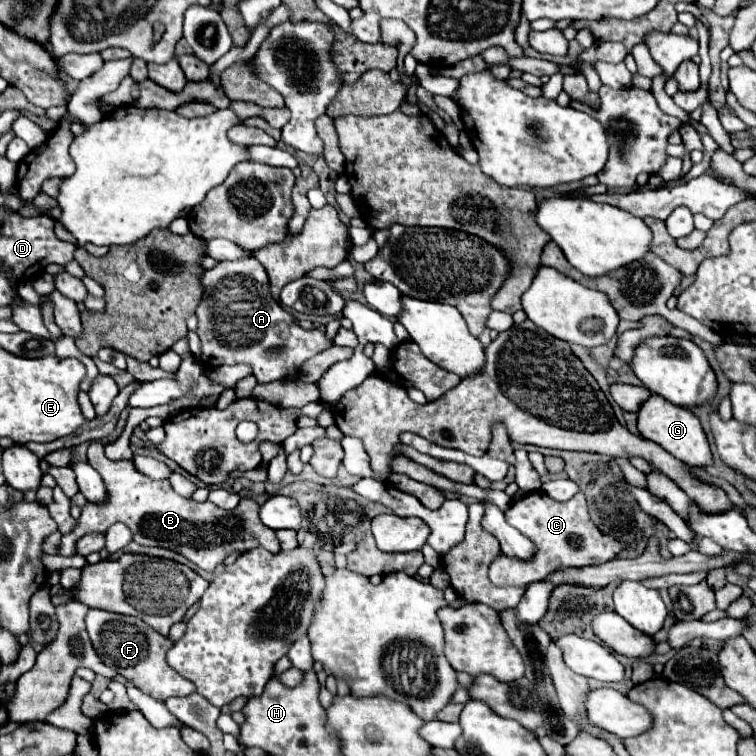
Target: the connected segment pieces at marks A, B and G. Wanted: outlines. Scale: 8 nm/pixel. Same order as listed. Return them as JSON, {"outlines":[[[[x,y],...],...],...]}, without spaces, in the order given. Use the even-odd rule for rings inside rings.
{"outlines":[[[[254,256],[218,262],[212,270],[202,272],[202,286],[204,296],[196,308],[196,334],[202,344],[200,362],[206,364],[206,368],[246,362],[254,368],[258,382],[266,384],[288,374],[298,376],[304,360],[332,346],[320,330],[304,330],[298,322],[284,322],[284,308],[270,296],[268,274]],[[270,348],[278,348],[280,352],[266,354]]],[[[92,442],[88,446],[88,462],[102,476],[108,500],[106,504],[86,502],[82,506],[82,516],[78,518],[74,530],[64,534],[60,540],[58,554],[62,556],[72,556],[78,538],[84,534],[106,532],[114,522],[124,522],[132,530],[138,544],[170,548],[206,572],[214,572],[214,568],[222,564],[224,558],[234,550],[266,548],[268,552],[280,552],[280,542],[274,530],[262,526],[258,516],[260,506],[252,498],[240,500],[234,510],[222,510],[212,502],[192,502],[178,496],[168,480],[150,480],[148,476],[140,474],[132,460],[108,460],[100,442]]],[[[652,394],[638,410],[638,432],[642,438],[652,440],[660,444],[666,452],[670,452],[674,458],[688,466],[706,466],[712,464],[710,446],[706,440],[706,434],[700,426],[700,420],[686,408],[674,406],[672,402],[666,402],[666,398]]]]}

